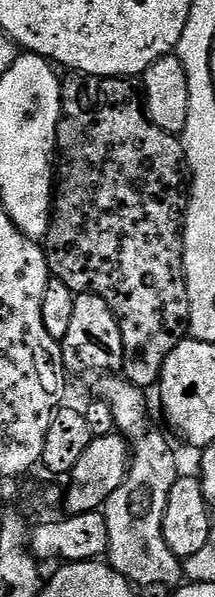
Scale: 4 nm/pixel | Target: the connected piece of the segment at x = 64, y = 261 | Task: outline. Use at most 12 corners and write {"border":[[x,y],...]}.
{"border":[[133,82],[60,91],[48,272],[137,391],[189,332],[184,142]]}

